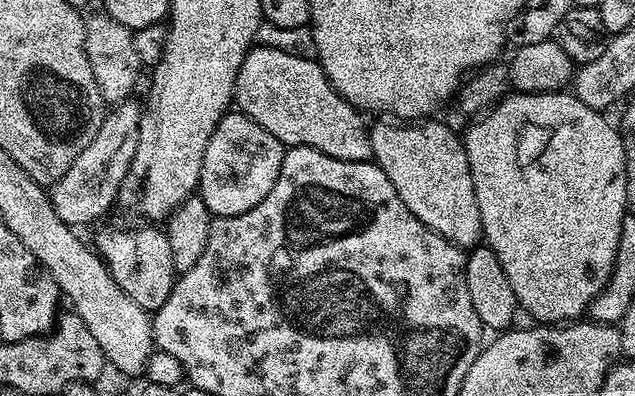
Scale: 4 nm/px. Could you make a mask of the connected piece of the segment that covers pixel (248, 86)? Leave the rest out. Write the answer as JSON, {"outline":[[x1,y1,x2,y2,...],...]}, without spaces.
{"outline":[[257,44,249,49,246,59,242,59,242,67,238,71,234,105,258,127,266,127,274,139,278,139,286,147,301,145,322,151,334,159,343,161,372,161,369,126,364,125,361,110,355,109,350,102,342,99,338,91,328,82,328,76,319,60,298,55,286,55,286,51,278,51,274,47]]}

